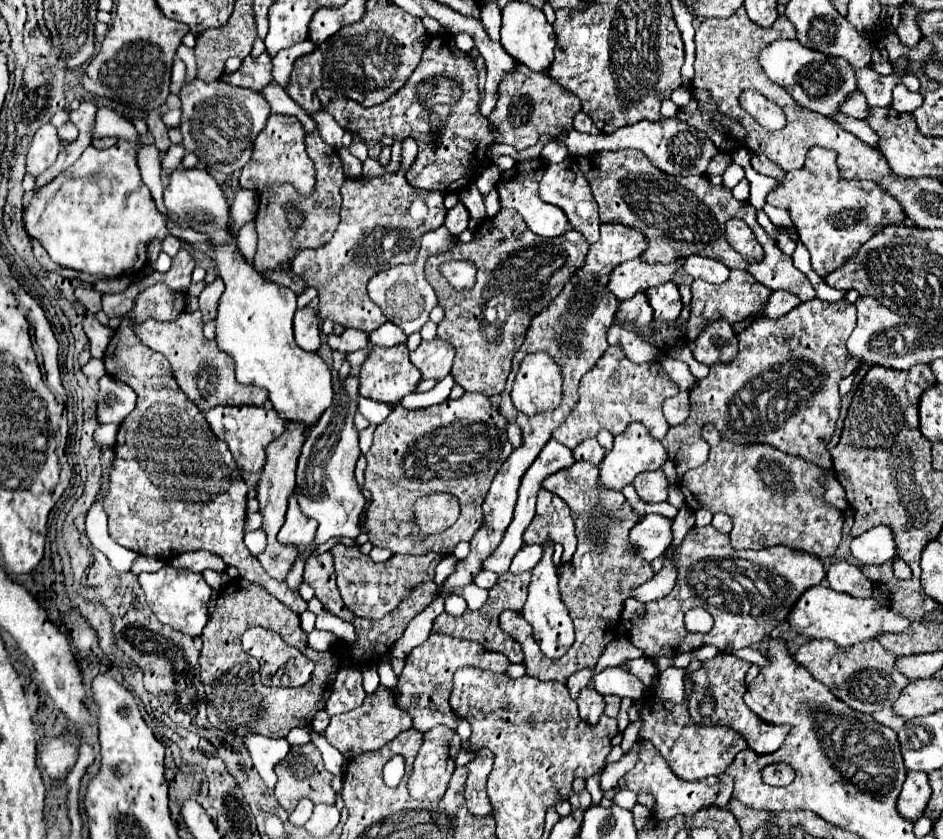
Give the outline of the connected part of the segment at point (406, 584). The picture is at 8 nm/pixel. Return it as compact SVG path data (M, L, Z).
M342 544L334 546L330 550L334 554L334 566L336 566L336 576L338 576L338 588L342 594L344 604L354 612L354 616L378 620L384 614L392 612L400 600L404 600L410 590L424 582L424 580L434 580L434 568L442 560L440 554L428 552L424 556L392 556L384 564L376 564L372 558L360 554L358 546L346 548Z

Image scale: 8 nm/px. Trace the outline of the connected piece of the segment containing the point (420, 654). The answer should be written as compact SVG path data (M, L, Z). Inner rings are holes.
M430 632L428 640L416 646L408 656L406 656L406 666L402 674L398 676L398 698L396 704L398 708L406 710L414 718L414 728L420 732L428 732L430 728L444 724L450 730L456 730L458 720L450 710L448 704L448 694L452 688L452 676L458 668L462 666L480 666L480 668L490 668L492 672L504 674L506 668L510 666L510 660L500 654L500 652L490 652L482 648L476 642L452 638L448 634L438 634Z

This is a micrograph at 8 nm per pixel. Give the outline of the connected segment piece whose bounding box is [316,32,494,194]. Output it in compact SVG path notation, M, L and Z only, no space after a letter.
M450 32L438 34L432 38L430 46L422 54L422 62L414 70L414 74L408 78L408 82L390 96L388 102L382 102L378 106L362 108L358 102L346 98L344 94L333 90L318 88L316 96L320 98L322 106L332 114L338 124L347 130L356 130L364 140L382 140L384 136L390 136L394 140L404 140L406 136L412 136L418 142L418 154L414 164L406 170L406 180L420 190L438 190L438 192L460 192L466 184L474 182L476 176L482 172L482 168L490 166L488 150L494 146L488 120L480 116L478 102L480 102L480 90L478 90L478 70L474 66L474 60L468 52L462 52L454 36Z

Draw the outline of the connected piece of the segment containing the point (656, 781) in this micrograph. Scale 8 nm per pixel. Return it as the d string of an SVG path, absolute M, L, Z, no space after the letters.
M642 740L640 742L640 752L638 752L638 762L636 766L622 778L622 786L632 790L632 792L648 792L654 796L654 808L652 808L652 816L656 820L668 820L674 818L678 814L682 816L692 816L702 808L710 808L710 806L718 806L724 808L730 798L732 798L732 790L734 790L734 780L724 774L724 776L708 776L708 780L700 780L700 782L686 782L686 780L678 780L674 776L674 772L670 770L668 762L660 756L660 752L656 752L656 748Z

